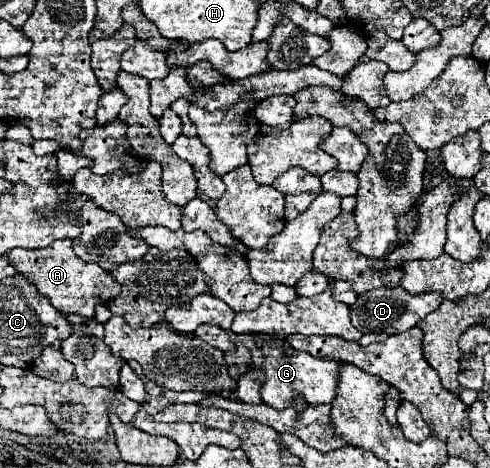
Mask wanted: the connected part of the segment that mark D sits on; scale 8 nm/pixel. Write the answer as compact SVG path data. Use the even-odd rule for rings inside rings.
M380 287L380 289L372 289L372 291L366 291L366 293L358 295L358 301L350 307L350 317L352 317L352 323L362 333L394 335L394 333L402 333L402 331L408 331L408 329L416 327L418 321L422 321L428 313L436 311L440 307L440 303L442 303L440 293L410 295L402 287L394 287L394 289Z

